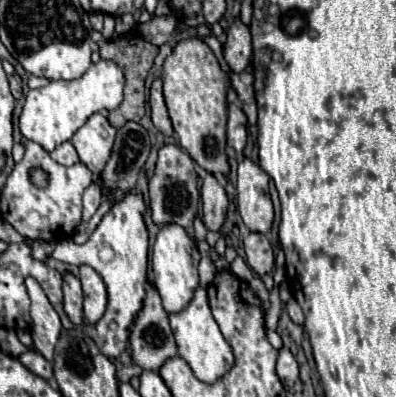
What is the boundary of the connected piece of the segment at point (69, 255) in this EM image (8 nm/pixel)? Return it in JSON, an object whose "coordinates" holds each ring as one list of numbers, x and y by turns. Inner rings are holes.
{"coordinates":[[130,194,126,202,118,202,118,206,114,206,114,210,110,210,102,218,102,222,98,224,98,228,94,230,94,234,88,238,86,244,76,244,74,240,66,240,66,242,58,242,52,252,52,258,64,260,68,264,76,264,76,266,90,264,106,282,108,308,102,320,96,324,96,332,102,338,104,356,120,356,128,348,130,328,144,304,144,296,146,296,144,284,146,284,146,270,148,270,148,232,142,220,142,212,144,212,142,198,138,194],[100,244,106,244,114,250,114,258,110,262,100,260,98,256],[110,322,118,324,116,330,108,326]]}

